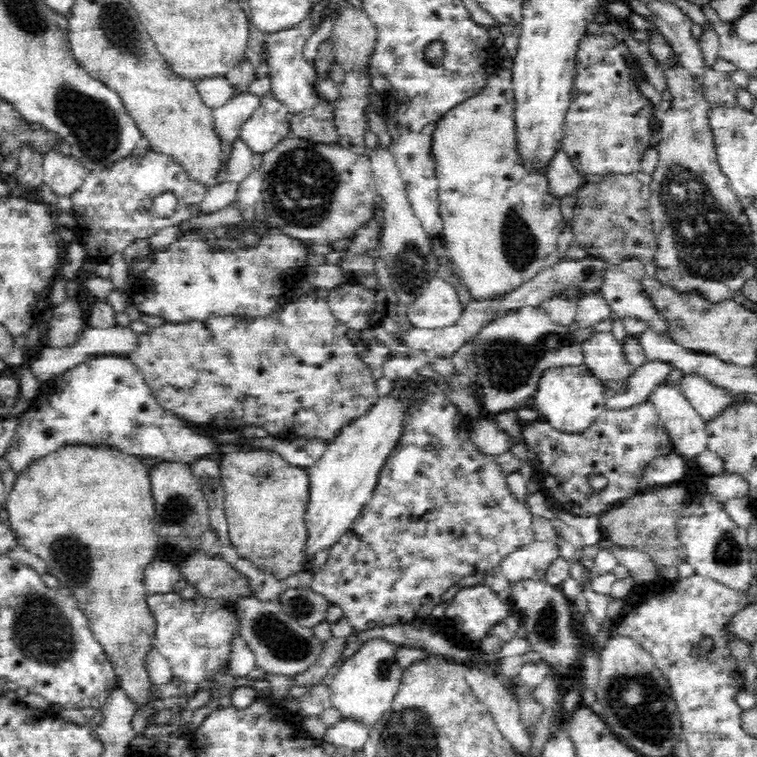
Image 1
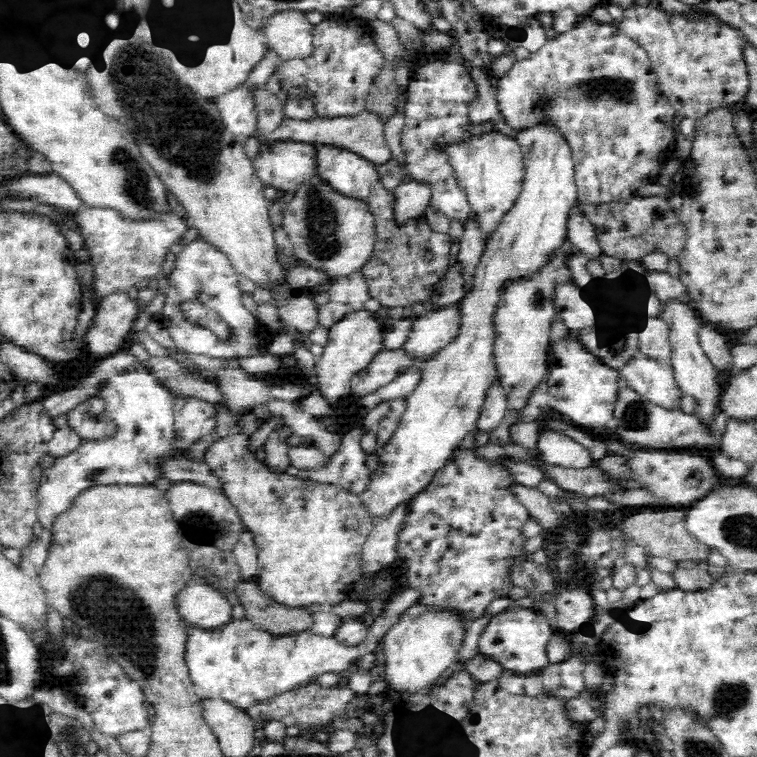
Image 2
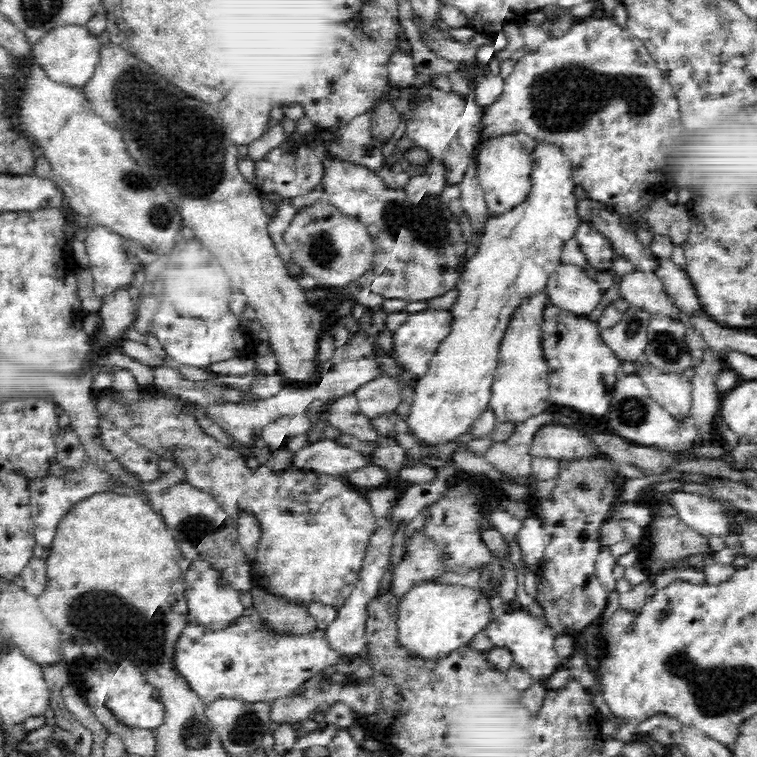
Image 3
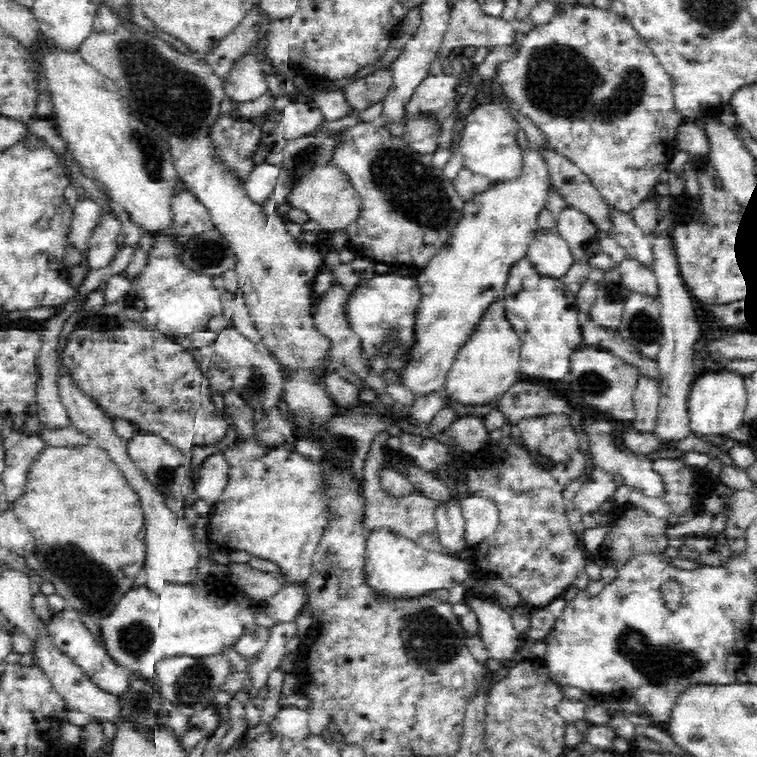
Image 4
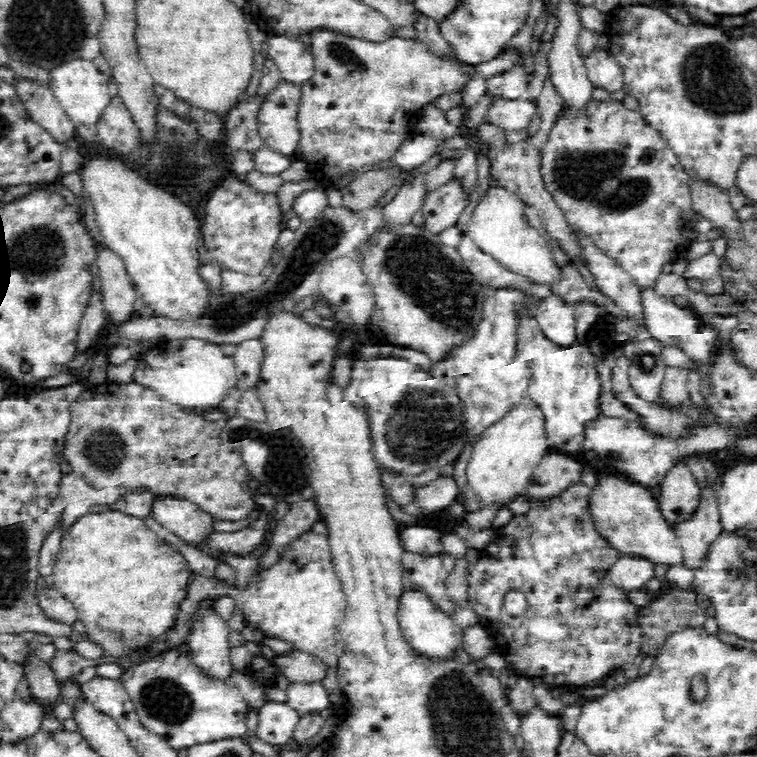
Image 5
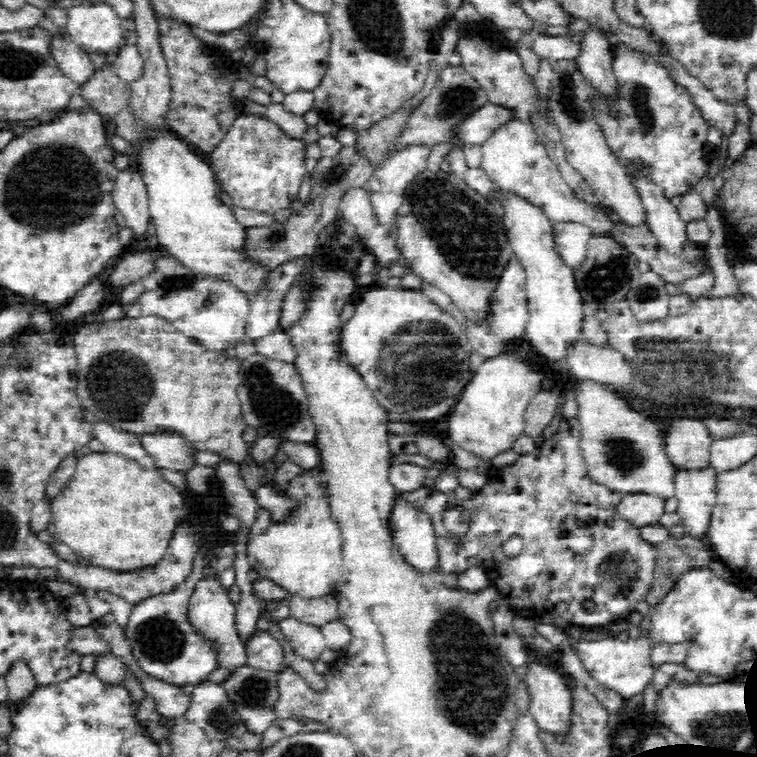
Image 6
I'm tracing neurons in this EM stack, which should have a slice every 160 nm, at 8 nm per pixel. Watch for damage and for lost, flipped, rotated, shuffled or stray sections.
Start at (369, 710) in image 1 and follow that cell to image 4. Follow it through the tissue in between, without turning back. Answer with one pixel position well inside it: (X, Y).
(396, 569)

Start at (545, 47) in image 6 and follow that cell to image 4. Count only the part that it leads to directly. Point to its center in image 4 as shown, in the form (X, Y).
(469, 26)

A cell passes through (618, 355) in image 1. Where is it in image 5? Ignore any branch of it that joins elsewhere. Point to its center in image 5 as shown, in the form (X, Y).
(678, 496)

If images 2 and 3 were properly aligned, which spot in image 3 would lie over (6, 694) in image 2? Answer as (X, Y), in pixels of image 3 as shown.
(2, 701)

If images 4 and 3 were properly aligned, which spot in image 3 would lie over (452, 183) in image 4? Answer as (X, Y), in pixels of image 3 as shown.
(471, 217)

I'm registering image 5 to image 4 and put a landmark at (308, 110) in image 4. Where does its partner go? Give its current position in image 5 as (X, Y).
(318, 193)

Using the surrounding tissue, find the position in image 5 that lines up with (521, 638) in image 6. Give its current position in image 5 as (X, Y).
(521, 703)

